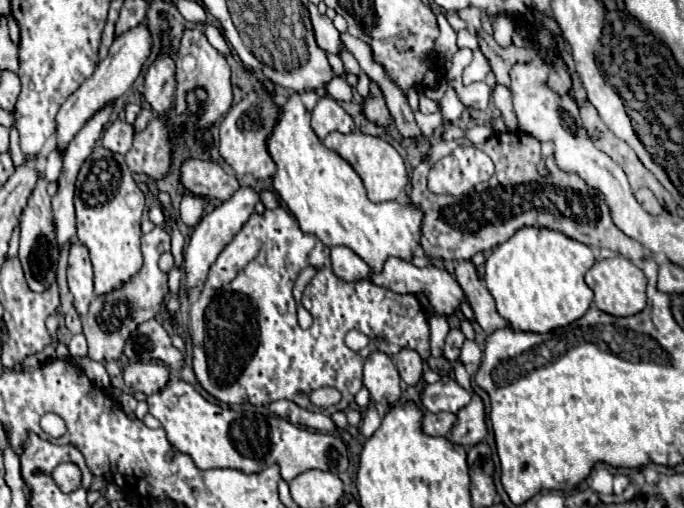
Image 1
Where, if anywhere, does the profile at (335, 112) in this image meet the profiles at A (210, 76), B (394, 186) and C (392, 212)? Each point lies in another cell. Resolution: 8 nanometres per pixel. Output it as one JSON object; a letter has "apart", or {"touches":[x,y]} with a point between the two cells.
{"A":"apart","B":{"touches":[339,132]},"C":{"touches":[312,128]}}

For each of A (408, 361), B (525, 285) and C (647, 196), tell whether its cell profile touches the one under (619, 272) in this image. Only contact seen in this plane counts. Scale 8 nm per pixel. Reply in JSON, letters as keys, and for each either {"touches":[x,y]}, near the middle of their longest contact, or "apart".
{"A":"apart","B":{"touches":[587,283]},"C":"apart"}

